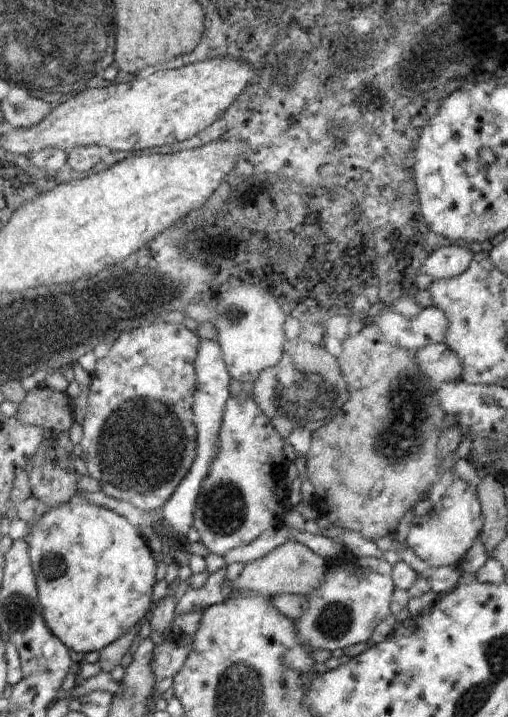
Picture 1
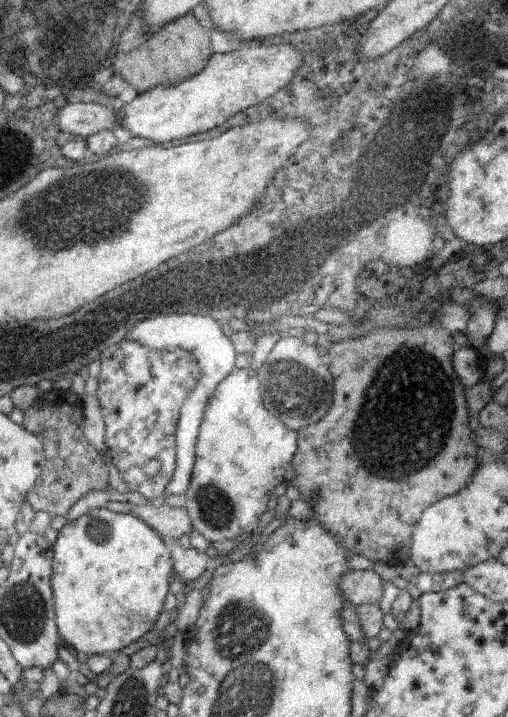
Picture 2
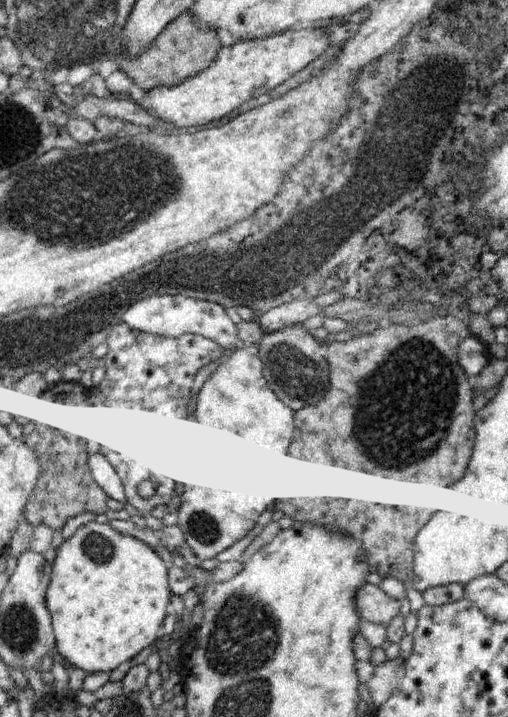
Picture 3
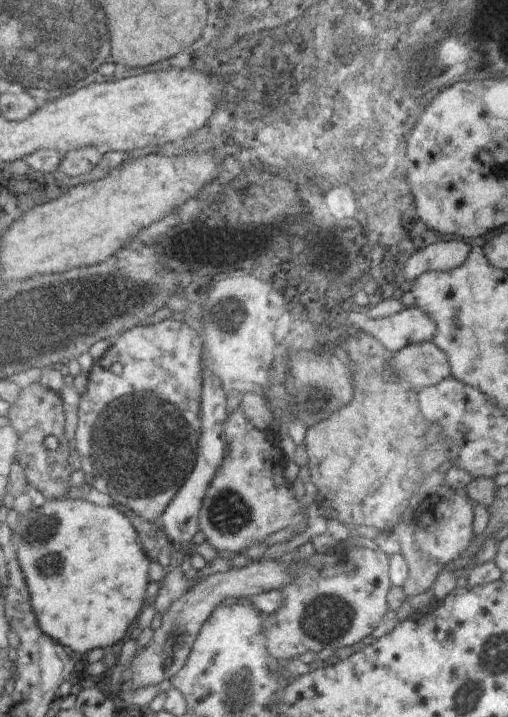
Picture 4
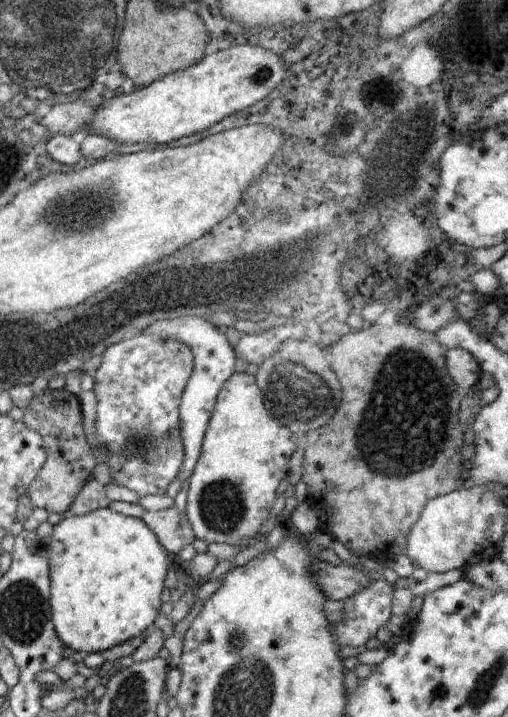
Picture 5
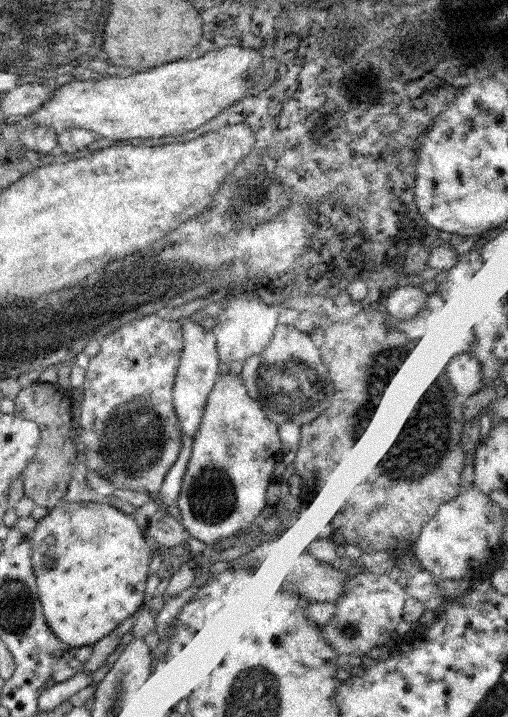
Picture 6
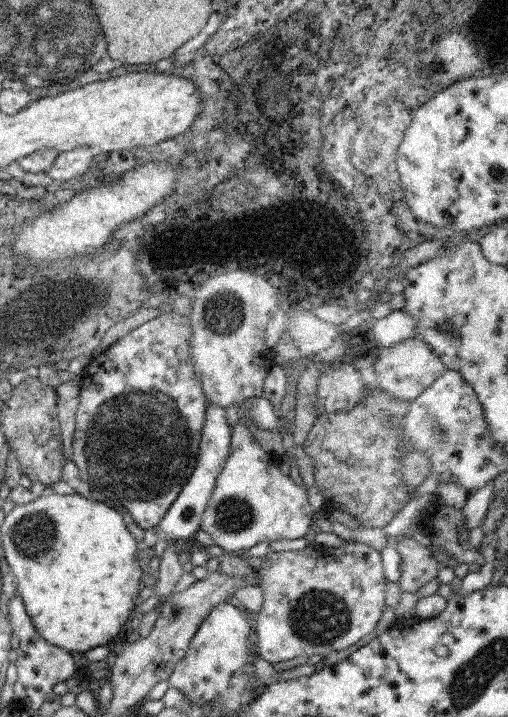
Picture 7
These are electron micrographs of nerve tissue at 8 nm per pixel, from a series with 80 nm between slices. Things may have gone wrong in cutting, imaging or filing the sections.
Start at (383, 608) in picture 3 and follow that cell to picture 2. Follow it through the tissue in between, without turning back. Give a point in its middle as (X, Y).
(360, 588)

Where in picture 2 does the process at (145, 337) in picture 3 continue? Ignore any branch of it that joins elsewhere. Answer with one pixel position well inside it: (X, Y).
(141, 392)

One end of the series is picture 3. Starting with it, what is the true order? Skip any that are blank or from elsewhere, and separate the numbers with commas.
3, 2, 5, 6, 1, 4, 7

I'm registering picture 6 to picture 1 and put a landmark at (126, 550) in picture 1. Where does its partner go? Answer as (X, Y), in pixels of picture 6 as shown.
(117, 542)

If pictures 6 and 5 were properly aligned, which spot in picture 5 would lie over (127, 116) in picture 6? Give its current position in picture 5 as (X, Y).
(136, 124)

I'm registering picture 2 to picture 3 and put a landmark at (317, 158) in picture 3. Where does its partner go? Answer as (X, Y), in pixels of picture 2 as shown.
(315, 166)

